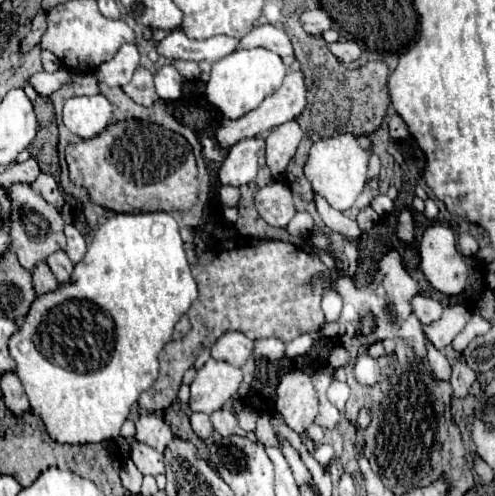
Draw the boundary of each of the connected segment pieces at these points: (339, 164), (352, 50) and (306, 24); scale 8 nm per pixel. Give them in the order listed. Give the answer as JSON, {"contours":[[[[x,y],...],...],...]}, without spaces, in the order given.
{"contours":[[[[343,133],[337,137],[321,139],[313,143],[309,151],[309,159],[305,163],[305,177],[309,179],[311,187],[315,193],[327,199],[327,203],[337,209],[345,211],[353,207],[355,199],[365,187],[365,173],[367,173],[367,161],[369,161],[369,151],[363,151],[357,143],[355,135]]],[[[335,41],[335,43],[329,43],[329,51],[339,59],[339,61],[355,61],[359,55],[361,55],[361,47],[355,43],[355,41]]],[[[313,9],[313,11],[303,11],[301,17],[301,27],[311,33],[311,35],[321,35],[325,29],[331,29],[333,27],[333,21],[331,17],[323,11],[323,9]]]]}

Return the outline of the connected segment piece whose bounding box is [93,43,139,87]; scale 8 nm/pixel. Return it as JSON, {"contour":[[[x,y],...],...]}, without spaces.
{"contour":[[[127,43],[119,49],[115,57],[108,62],[102,63],[93,71],[95,79],[109,85],[109,87],[123,87],[127,81],[131,81],[133,71],[139,65],[139,51],[133,43]]]}

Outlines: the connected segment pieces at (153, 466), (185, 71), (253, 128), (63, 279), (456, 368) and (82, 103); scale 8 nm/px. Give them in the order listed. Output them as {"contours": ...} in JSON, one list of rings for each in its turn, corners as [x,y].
{"contours":[[[[133,441],[133,445],[131,445],[131,459],[133,459],[133,463],[137,465],[137,469],[143,475],[157,477],[159,473],[165,471],[165,467],[163,467],[163,455],[157,453],[149,445],[143,445],[143,443]]],[[[177,59],[177,61],[173,61],[173,65],[177,67],[177,71],[183,75],[183,77],[199,77],[199,67],[197,67],[197,63],[193,63],[193,61],[181,61],[181,59]]],[[[291,71],[287,73],[283,85],[271,95],[267,97],[257,109],[253,109],[251,113],[235,119],[235,121],[225,121],[219,129],[217,129],[217,141],[221,147],[231,147],[235,145],[237,141],[241,139],[247,139],[247,137],[255,137],[259,135],[261,131],[269,131],[273,127],[279,127],[281,123],[287,123],[291,119],[297,119],[301,115],[301,111],[305,109],[305,95],[307,95],[307,85],[305,85],[305,77],[303,77],[303,71]]],[[[57,251],[57,253],[53,253],[53,255],[47,259],[47,265],[51,267],[53,275],[57,277],[57,281],[59,281],[61,285],[69,283],[71,273],[73,273],[73,263],[71,263],[71,259],[67,257],[65,251]]],[[[459,361],[457,365],[453,365],[453,373],[451,373],[451,387],[453,387],[453,395],[457,399],[461,397],[467,397],[469,395],[469,389],[473,385],[473,381],[477,379],[475,371],[467,367],[465,361]]],[[[101,93],[91,97],[71,97],[63,107],[63,123],[71,133],[91,139],[113,123],[113,111],[115,105]]]]}

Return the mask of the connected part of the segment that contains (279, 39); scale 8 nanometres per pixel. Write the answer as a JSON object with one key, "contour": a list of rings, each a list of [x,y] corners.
{"contour":[[[259,25],[251,33],[247,33],[239,43],[239,49],[253,49],[253,47],[271,49],[281,57],[293,55],[293,45],[287,33],[275,25]]]}

